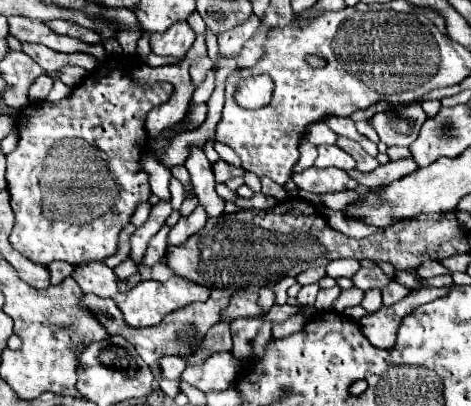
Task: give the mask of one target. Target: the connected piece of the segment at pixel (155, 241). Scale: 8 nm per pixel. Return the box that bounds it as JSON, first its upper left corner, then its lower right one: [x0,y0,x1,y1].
[143,224,171,266]

